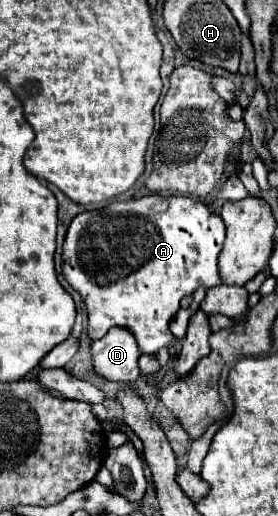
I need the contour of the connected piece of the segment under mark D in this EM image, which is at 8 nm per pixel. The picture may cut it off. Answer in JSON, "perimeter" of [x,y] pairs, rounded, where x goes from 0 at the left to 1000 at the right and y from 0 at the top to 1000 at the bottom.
{"perimeter":[[[410,632],[360,659],[331,663],[338,717],[381,736],[424,744],[468,744],[504,729],[496,694],[504,674],[468,640]]]}

